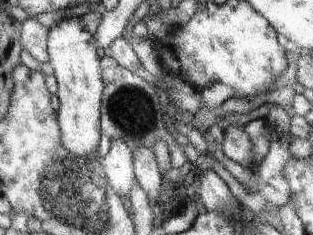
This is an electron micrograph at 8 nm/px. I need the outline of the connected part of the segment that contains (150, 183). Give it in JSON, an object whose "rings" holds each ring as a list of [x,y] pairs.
{"rings":[[[140,146],[133,152],[133,172],[138,186],[146,192],[146,198],[152,204],[162,200],[160,190],[163,180],[153,150]]]}

